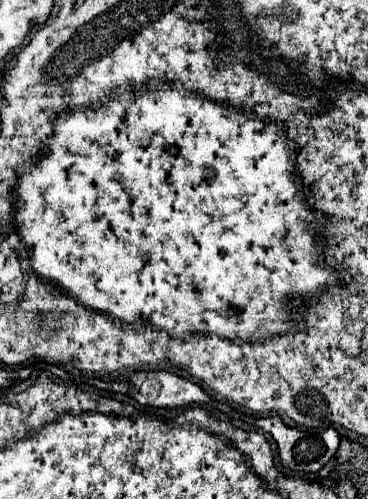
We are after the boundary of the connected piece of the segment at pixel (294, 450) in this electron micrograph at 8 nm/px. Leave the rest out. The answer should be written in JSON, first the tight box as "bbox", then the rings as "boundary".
{"bbox":[257,416,339,472],"boundary":[[[279,416],[259,418],[257,426],[275,438],[281,462],[287,468],[301,472],[321,470],[335,456],[339,446],[339,434],[335,428],[319,432],[301,432],[283,424]]]}

